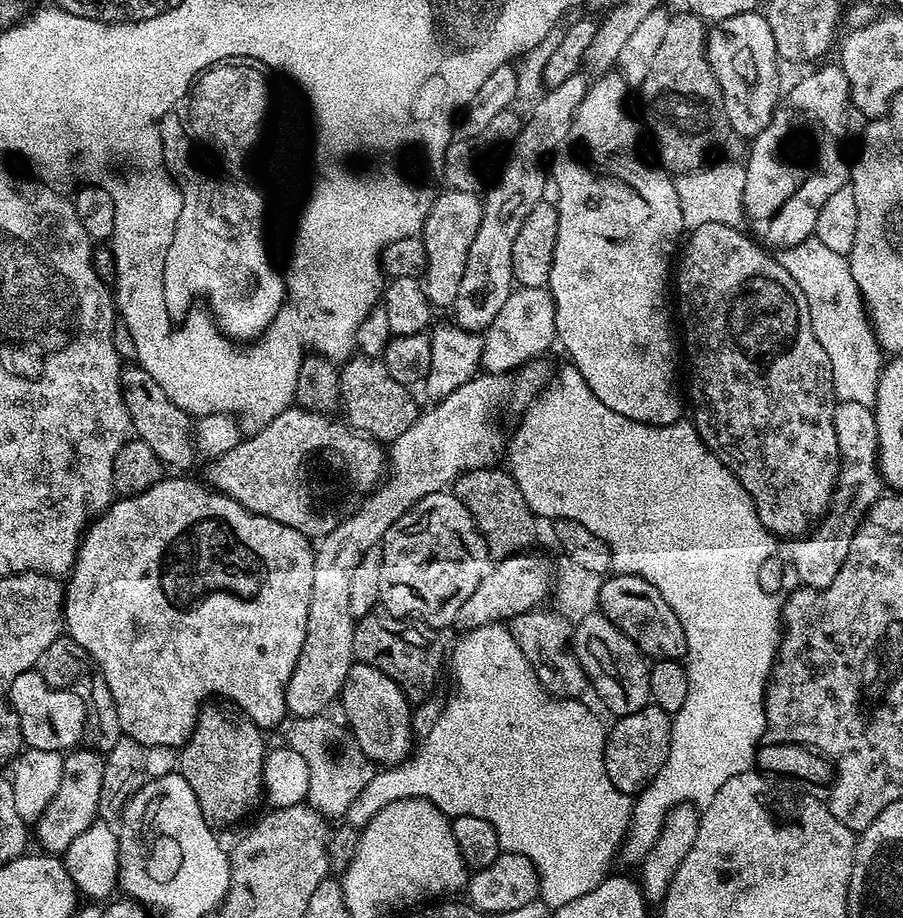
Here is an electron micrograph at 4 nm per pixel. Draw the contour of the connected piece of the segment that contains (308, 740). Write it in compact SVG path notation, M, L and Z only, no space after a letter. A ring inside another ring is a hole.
M318 715L297 719L288 734L291 748L308 768L307 804L330 820L345 817L348 808L359 791L366 786L372 772L350 762L336 762L326 752L328 742L334 734L334 728L326 716Z

